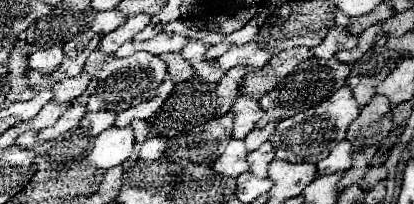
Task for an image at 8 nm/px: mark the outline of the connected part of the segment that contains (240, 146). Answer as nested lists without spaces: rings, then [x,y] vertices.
[[[232,139],[228,143],[228,147],[226,147],[226,153],[216,159],[216,163],[212,165],[212,169],[216,173],[220,173],[220,175],[226,175],[226,177],[238,177],[238,175],[242,175],[244,171],[250,169],[250,165],[246,161],[248,153],[250,151],[246,149],[244,141]]]

